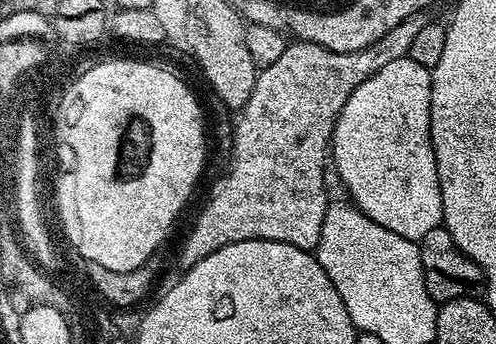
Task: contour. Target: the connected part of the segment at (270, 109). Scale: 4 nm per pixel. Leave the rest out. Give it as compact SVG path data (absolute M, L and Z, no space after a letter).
M425 17L409 18L368 48L356 52L332 52L320 44L294 40L284 52L280 52L280 60L276 60L276 64L261 67L254 80L252 96L248 96L237 115L238 127L234 130L234 159L230 162L230 175L207 200L190 235L183 240L182 251L178 254L182 268L192 267L204 260L204 256L212 256L212 252L244 240L272 240L280 244L292 244L301 250L317 251L328 205L326 174L322 171L322 165L325 162L327 165L334 126L338 123L340 112L344 104L348 104L348 96L352 96L352 92L356 92L356 88L360 88L368 76L384 68L384 64L409 55L412 39L426 24Z

